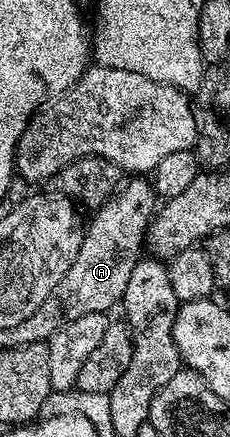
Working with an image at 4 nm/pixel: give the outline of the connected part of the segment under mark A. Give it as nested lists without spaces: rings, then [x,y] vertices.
[[[146,178],[127,179],[114,195],[109,196],[105,203],[91,215],[94,217],[85,225],[80,250],[72,266],[68,266],[68,274],[60,278],[53,294],[44,298],[44,302],[40,302],[36,314],[31,314],[29,318],[24,318],[24,322],[20,322],[16,330],[16,336],[19,336],[17,339],[23,344],[40,344],[49,341],[50,335],[58,331],[67,320],[75,320],[84,314],[93,312],[109,313],[110,307],[113,304],[115,307],[121,301],[124,290],[128,286],[128,278],[132,278],[132,270],[143,255],[146,229],[154,219],[159,204],[160,197],[154,191],[153,183]]]

